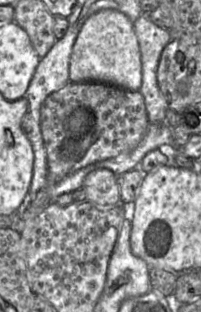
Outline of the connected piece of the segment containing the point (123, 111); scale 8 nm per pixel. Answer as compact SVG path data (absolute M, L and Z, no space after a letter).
M70 82L51 93L41 106L40 122L47 152L48 186L38 191L26 213L39 213L46 207L52 201L48 187L72 172L134 150L150 126L140 91L100 82Z

